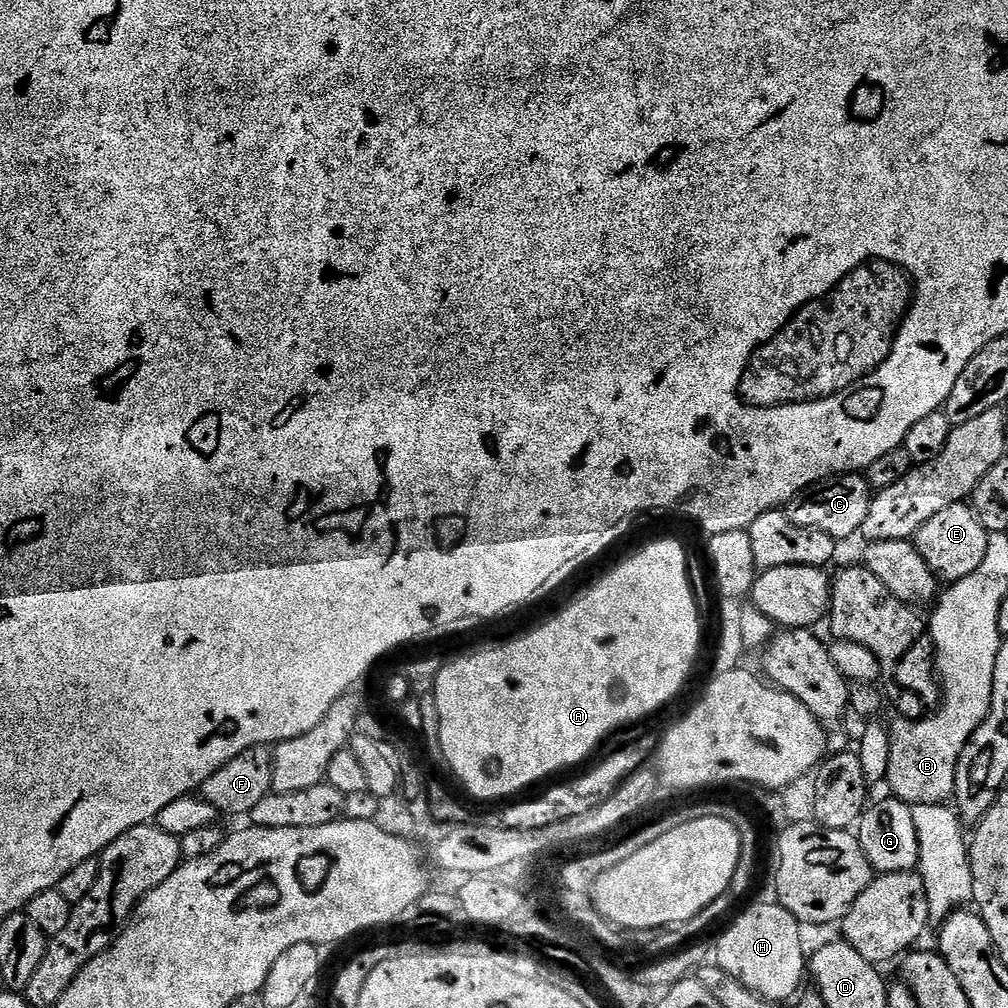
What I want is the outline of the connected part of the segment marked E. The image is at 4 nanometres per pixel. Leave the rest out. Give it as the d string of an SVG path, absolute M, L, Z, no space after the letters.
M961 502L946 506L919 528L914 537L914 547L944 582L955 582L966 578L966 574L974 574L978 566L982 566L982 558L986 558L989 538L988 527L976 515L971 503Z

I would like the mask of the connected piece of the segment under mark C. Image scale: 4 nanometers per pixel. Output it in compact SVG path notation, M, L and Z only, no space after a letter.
M846 472L827 480L821 480L818 484L811 484L803 492L799 492L793 500L788 501L786 511L790 522L798 522L798 526L810 526L814 530L822 530L834 537L837 542L844 542L847 536L852 536L855 532L857 535L863 529L866 522L866 514L870 514L873 495L874 489L869 484L867 475Z

